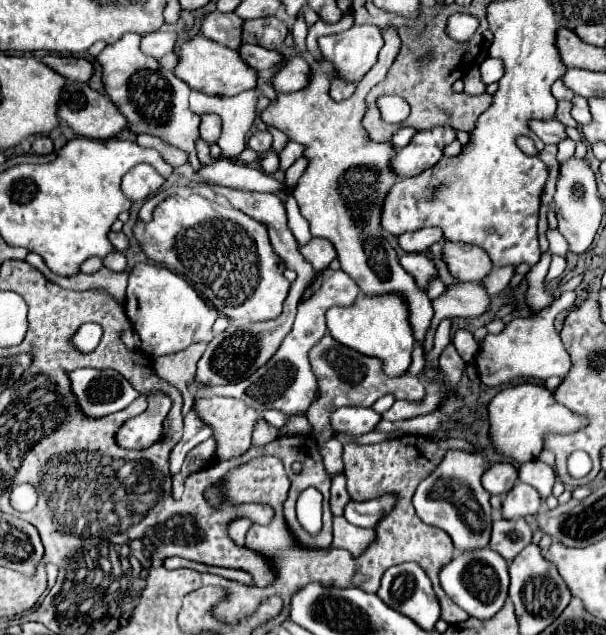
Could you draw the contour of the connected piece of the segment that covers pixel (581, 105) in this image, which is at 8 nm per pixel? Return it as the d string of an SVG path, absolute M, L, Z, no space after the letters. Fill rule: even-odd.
M582 96L572 98L572 118L578 124L588 124L590 122L590 110L588 110L586 98L582 98Z

